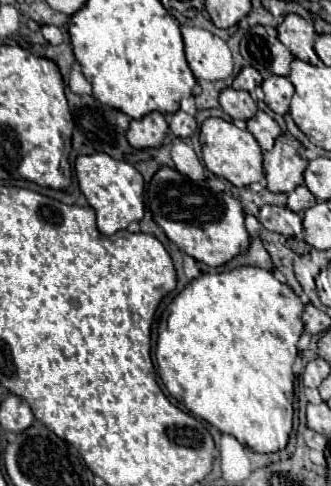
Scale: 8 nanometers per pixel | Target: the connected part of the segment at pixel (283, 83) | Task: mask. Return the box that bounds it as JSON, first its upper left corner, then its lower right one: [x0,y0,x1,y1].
[262,76,294,114]

